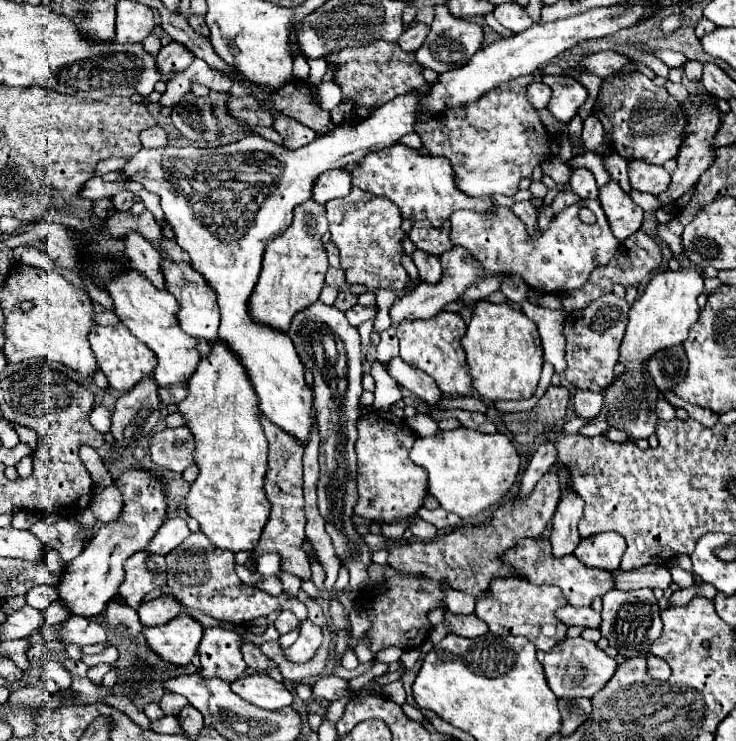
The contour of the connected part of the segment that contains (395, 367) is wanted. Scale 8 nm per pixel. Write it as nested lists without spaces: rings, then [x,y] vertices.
[[[395,356],[387,362],[387,374],[403,388],[407,388],[409,392],[413,392],[417,398],[421,398],[423,402],[435,406],[443,394],[439,392],[435,380],[431,380],[431,376],[427,376],[425,372],[421,372],[419,368],[407,364],[401,360],[401,356]]]

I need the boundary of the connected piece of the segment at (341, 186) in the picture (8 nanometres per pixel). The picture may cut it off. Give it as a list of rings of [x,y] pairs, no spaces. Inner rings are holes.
[[[343,170],[323,172],[323,176],[319,176],[319,180],[315,180],[313,200],[319,202],[319,204],[325,204],[327,200],[347,196],[349,190],[351,190],[351,176],[349,176],[349,172],[343,172]]]

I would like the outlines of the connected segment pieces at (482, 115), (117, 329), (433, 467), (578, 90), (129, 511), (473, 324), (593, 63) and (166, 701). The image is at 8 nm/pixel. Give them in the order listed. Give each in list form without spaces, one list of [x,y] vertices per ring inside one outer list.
[[[519,76],[519,80],[499,84],[495,92],[487,92],[483,100],[467,104],[467,108],[451,108],[451,112],[415,126],[431,154],[451,160],[455,184],[467,196],[513,196],[519,190],[519,182],[531,176],[537,164],[549,160],[553,138],[545,132],[537,110],[525,96],[525,88],[531,82],[531,76]]]
[[[93,324],[89,332],[89,342],[91,342],[91,350],[95,352],[99,368],[107,376],[109,386],[119,392],[129,392],[141,378],[149,376],[157,364],[155,354],[143,342],[139,342],[127,328],[123,328],[123,324],[117,326]]]
[[[465,426],[455,430],[439,430],[433,436],[417,436],[415,444],[411,448],[411,460],[425,468],[429,478],[429,492],[439,500],[439,504],[461,518],[477,516],[479,512],[485,512],[487,508],[495,506],[499,502],[499,496],[507,494],[513,486],[517,472],[519,472],[519,454],[503,434],[483,434],[479,430],[469,430]]]
[[[543,76],[541,78],[551,88],[551,100],[547,110],[555,120],[569,124],[569,120],[577,114],[577,110],[587,100],[587,90],[571,76]]]
[[[127,470],[121,474],[119,480],[115,480],[119,490],[125,496],[125,508],[121,512],[121,518],[113,524],[103,524],[93,540],[85,546],[85,550],[73,558],[71,562],[63,564],[63,572],[57,584],[59,600],[73,616],[93,618],[99,616],[107,602],[119,592],[119,584],[123,582],[123,562],[143,550],[151,536],[159,530],[159,526],[165,522],[165,494],[163,484],[157,476],[149,474],[147,470]]]
[[[479,300],[473,306],[471,322],[467,324],[461,346],[467,352],[467,364],[475,380],[473,386],[481,398],[525,400],[533,396],[543,366],[543,348],[535,322],[529,320],[521,310],[515,310],[509,304]]]
[[[607,50],[607,52],[595,52],[595,54],[587,54],[581,58],[581,62],[575,66],[575,68],[585,68],[601,78],[617,72],[619,68],[623,68],[625,64],[629,64],[631,60],[625,58],[625,56],[619,56],[615,54],[613,50]]]
[[[167,692],[167,694],[163,694],[159,706],[161,706],[161,710],[165,714],[175,714],[177,716],[183,710],[183,706],[187,706],[187,698],[183,698],[179,694],[169,694]]]

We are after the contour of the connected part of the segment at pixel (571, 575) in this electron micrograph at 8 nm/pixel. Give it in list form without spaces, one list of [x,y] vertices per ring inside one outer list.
[[[525,538],[521,540],[515,548],[503,554],[503,560],[515,566],[517,574],[527,578],[533,584],[553,584],[559,586],[569,600],[571,606],[591,606],[595,598],[601,598],[605,592],[615,588],[613,582],[613,572],[609,570],[599,570],[599,568],[589,568],[583,562],[579,562],[573,554],[565,558],[555,558],[551,554],[551,544],[549,540],[539,540],[539,538]]]

